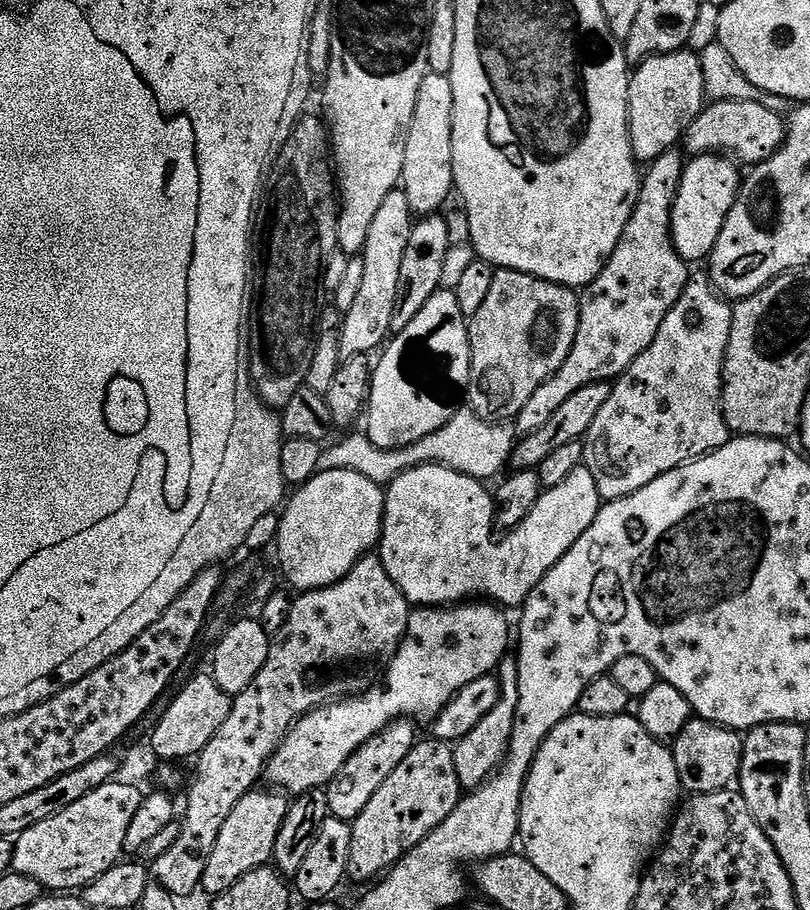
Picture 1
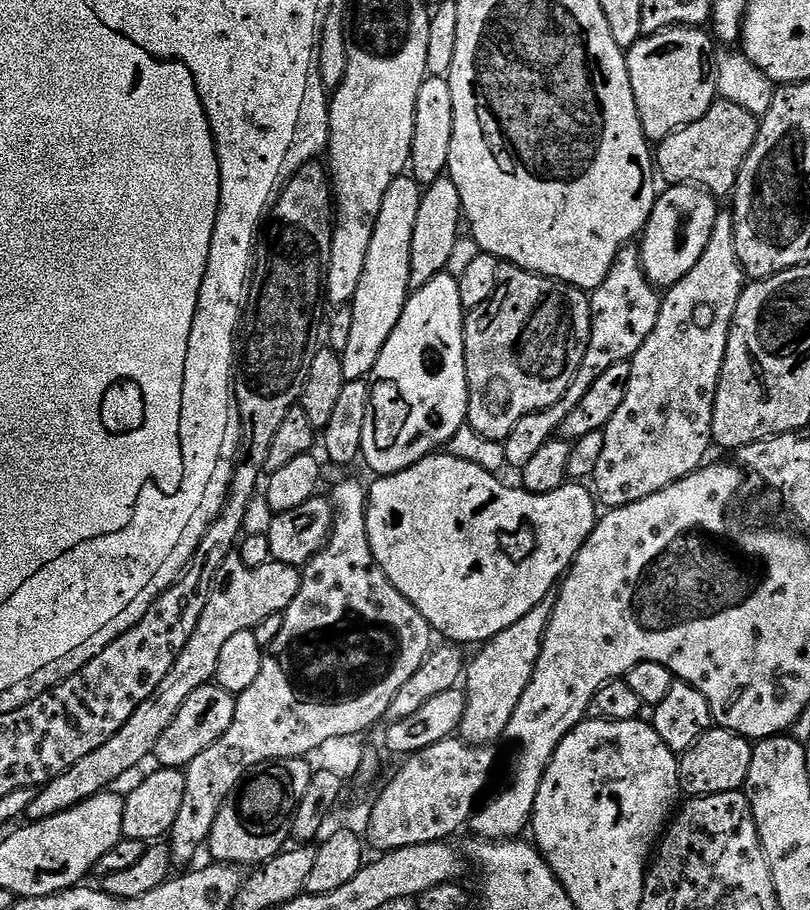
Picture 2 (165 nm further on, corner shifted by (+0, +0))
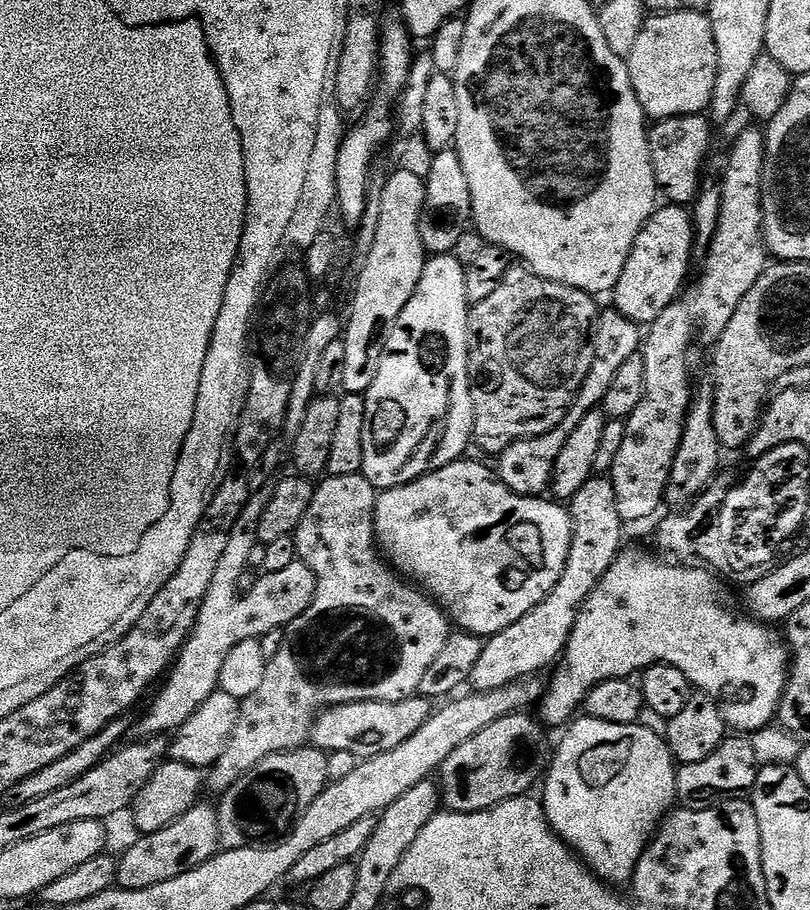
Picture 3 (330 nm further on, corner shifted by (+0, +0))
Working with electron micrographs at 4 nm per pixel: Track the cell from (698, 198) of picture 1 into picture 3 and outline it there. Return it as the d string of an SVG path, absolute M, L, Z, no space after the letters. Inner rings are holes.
M665 203L657 207L652 217L642 226L634 246L630 250L630 258L626 258L626 266L622 270L622 278L618 278L616 287L610 293L611 303L630 322L641 326L650 326L674 303L677 296L684 291L688 276L688 263L692 260L692 252L696 248L696 231L692 225L692 213L687 207Z

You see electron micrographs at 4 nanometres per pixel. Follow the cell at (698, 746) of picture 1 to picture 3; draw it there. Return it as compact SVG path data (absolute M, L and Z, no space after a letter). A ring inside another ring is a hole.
M744 734L729 735L710 754L710 758L702 758L702 762L681 764L676 769L676 798L685 808L702 810L712 808L715 804L724 804L751 793L761 765L756 761L756 751L751 739Z

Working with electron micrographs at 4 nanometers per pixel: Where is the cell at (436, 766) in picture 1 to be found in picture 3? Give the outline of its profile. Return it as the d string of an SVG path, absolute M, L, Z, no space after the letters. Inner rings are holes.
M521 710L513 716L498 718L498 722L490 722L486 730L478 730L474 738L462 742L444 765L438 770L438 783L442 789L442 800L454 812L481 812L487 808L498 806L515 796L527 796L532 787L541 783L550 763L550 744L548 748L549 729L535 715Z

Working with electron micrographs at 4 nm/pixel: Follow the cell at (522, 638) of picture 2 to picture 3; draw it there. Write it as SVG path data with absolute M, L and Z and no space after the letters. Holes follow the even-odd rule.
M611 479L588 480L586 486L574 494L570 501L570 511L572 541L562 578L558 578L554 590L550 590L550 594L546 594L546 598L542 598L542 602L538 602L530 614L522 614L514 626L506 626L506 630L497 636L487 637L482 654L472 671L470 684L475 691L502 690L502 686L510 686L525 676L543 673L543 668L551 669L564 655L564 647L568 645L580 607L620 555L625 543L626 521L618 514L618 502Z

